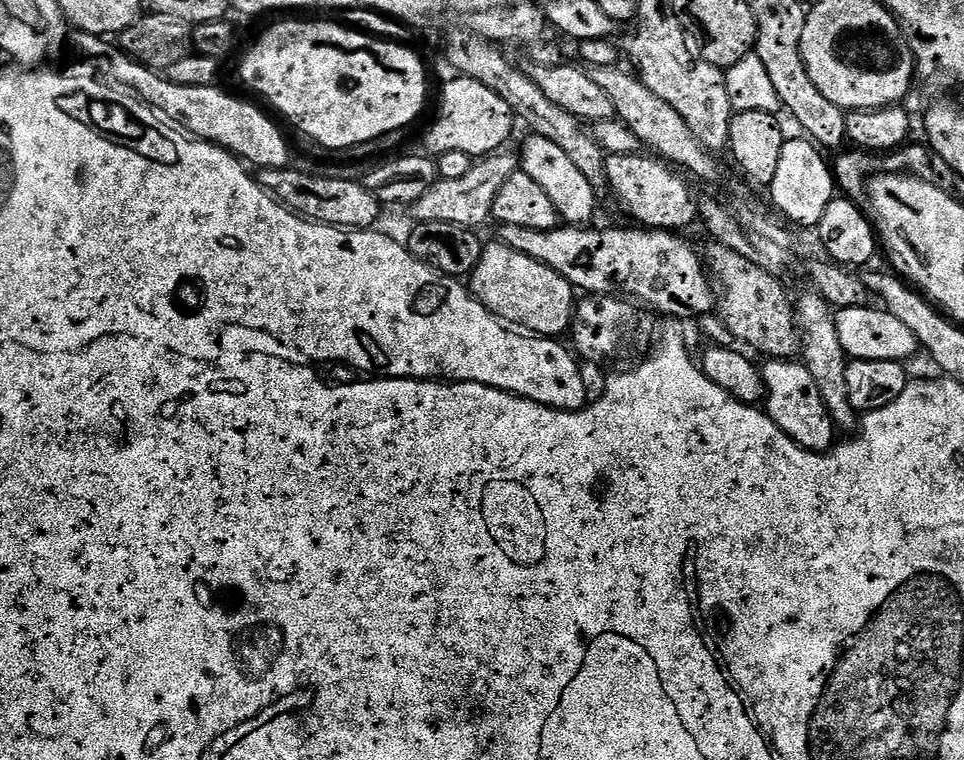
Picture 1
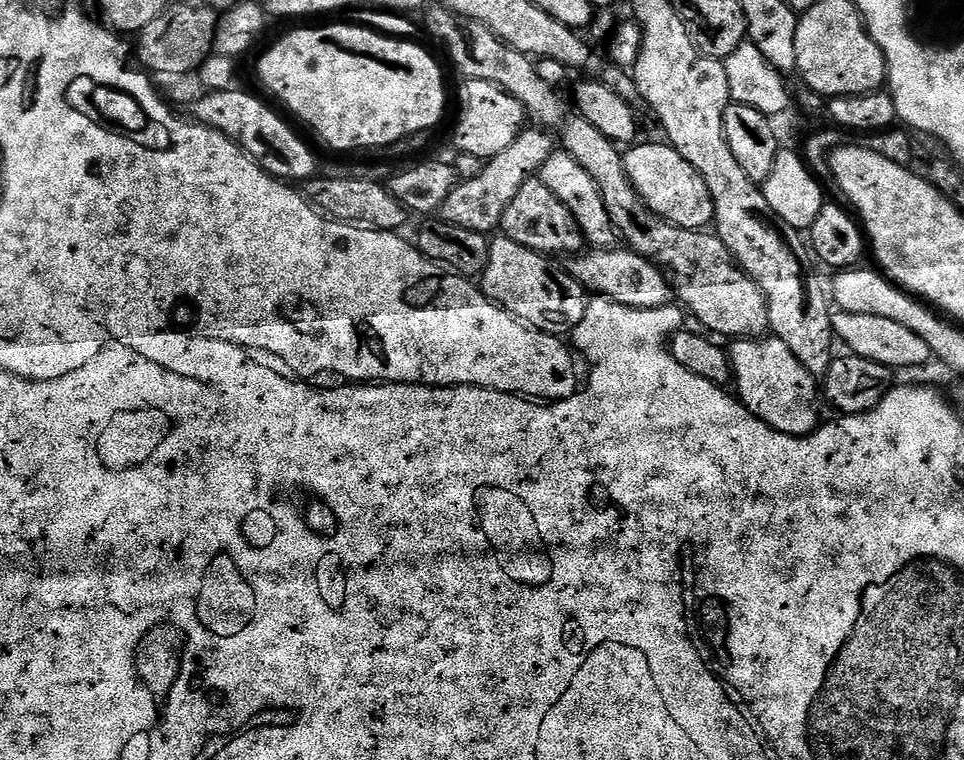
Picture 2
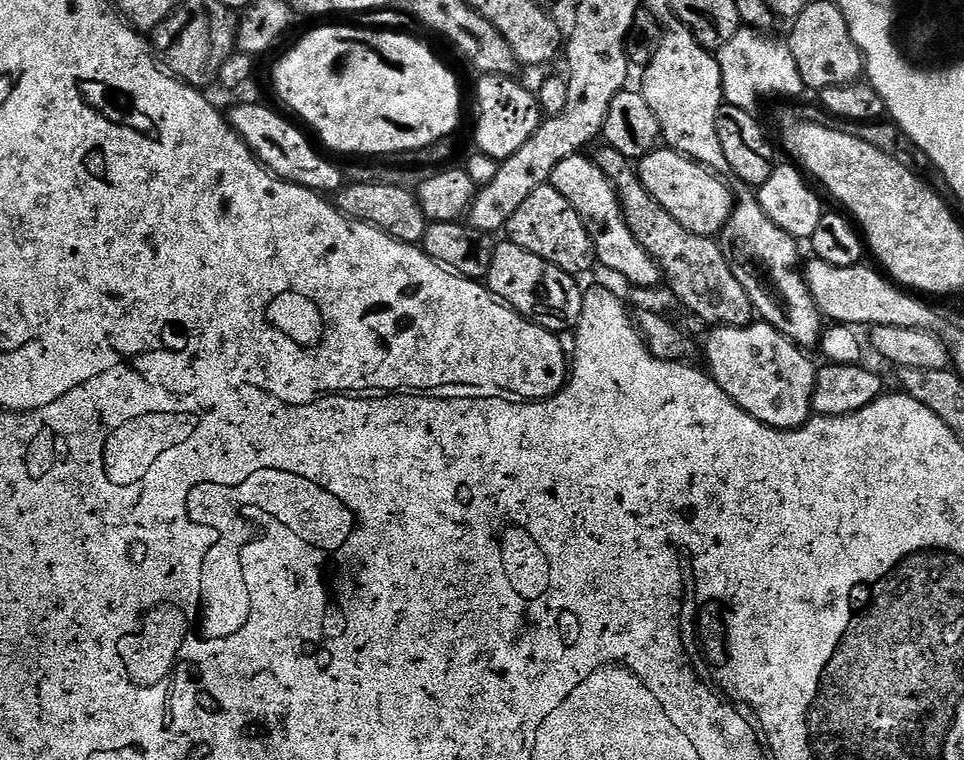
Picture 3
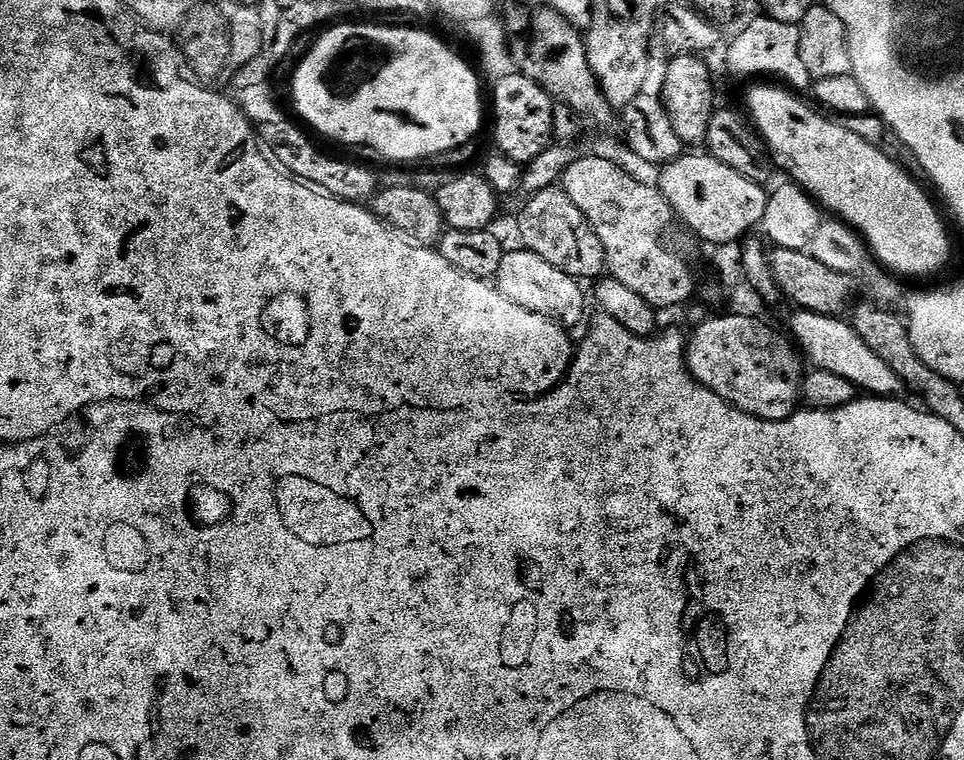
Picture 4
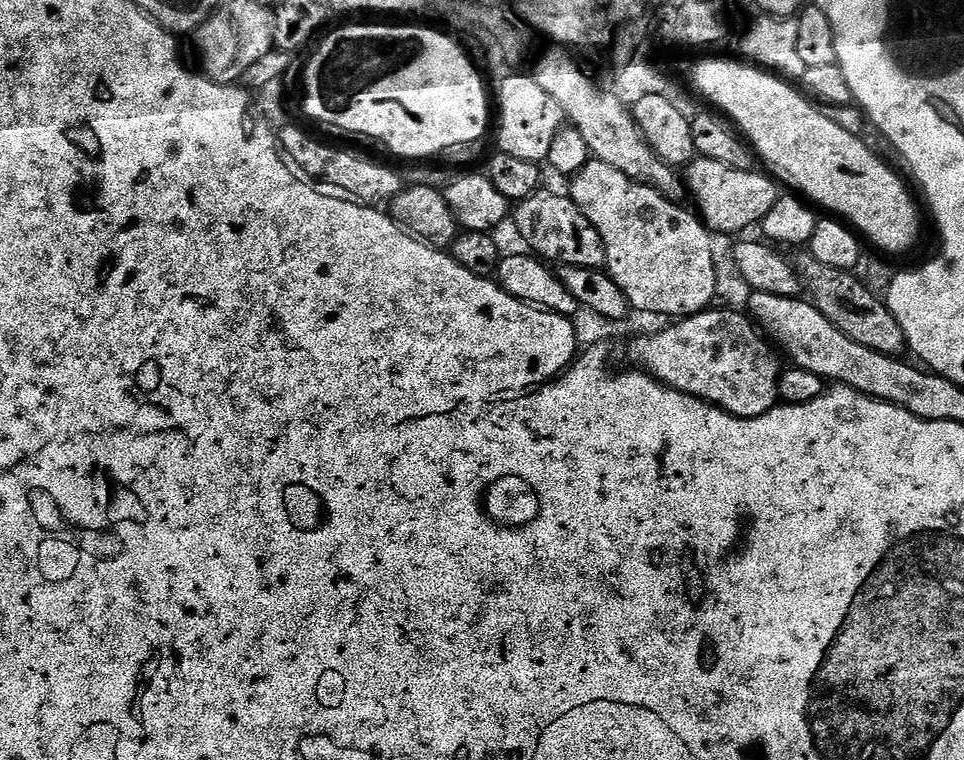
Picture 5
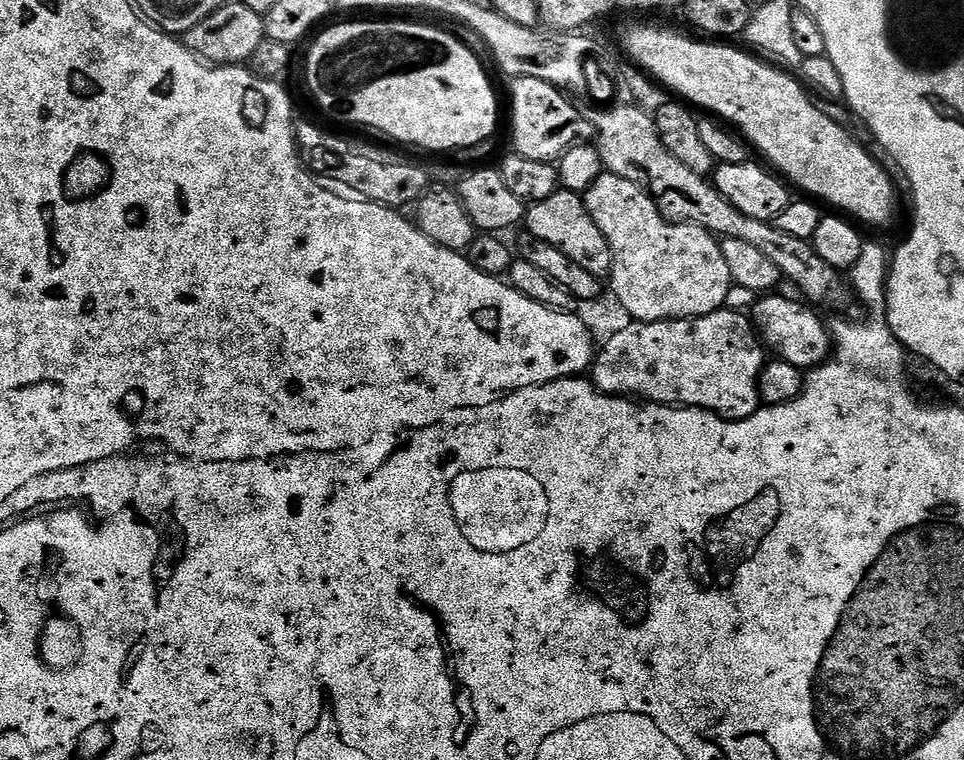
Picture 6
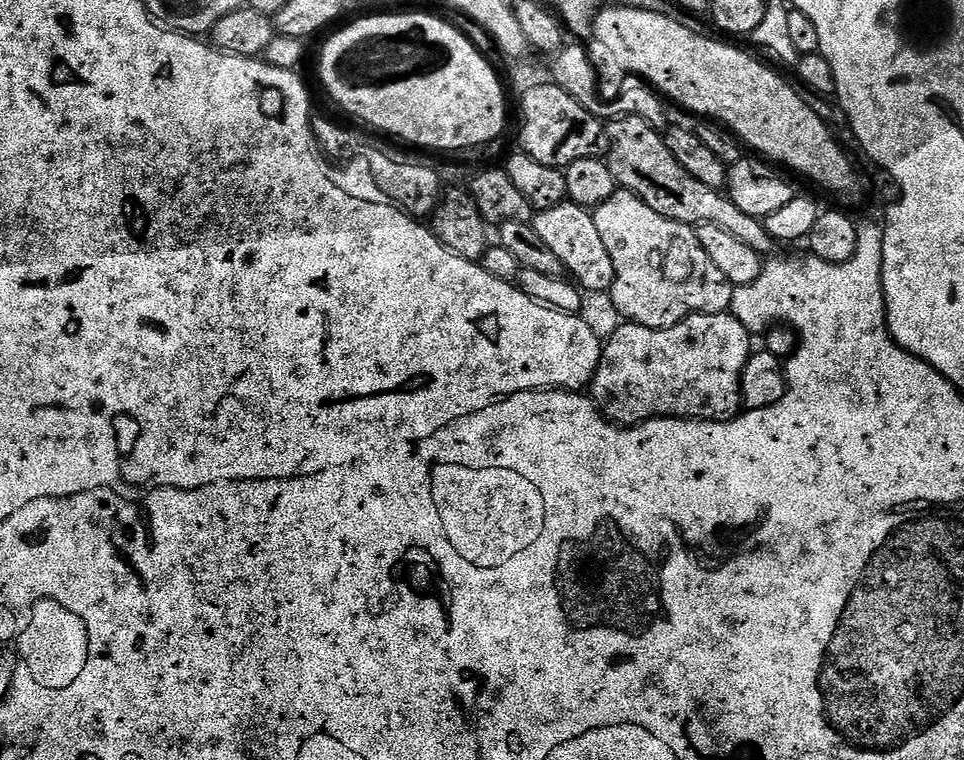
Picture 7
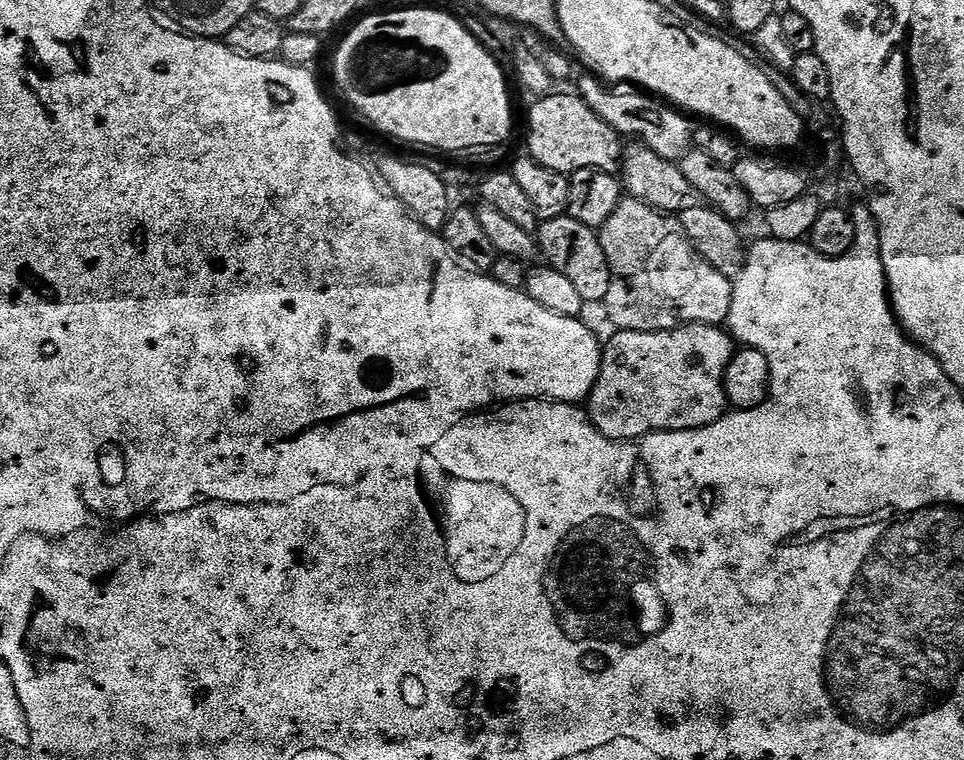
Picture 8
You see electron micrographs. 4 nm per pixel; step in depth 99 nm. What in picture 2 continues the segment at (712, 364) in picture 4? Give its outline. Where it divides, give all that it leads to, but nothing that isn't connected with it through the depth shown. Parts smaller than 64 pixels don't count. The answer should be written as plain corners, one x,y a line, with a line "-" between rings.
736,338
731,341
731,344
730,359
734,371
734,392
740,403
762,422
766,422
782,434
808,436
816,431
822,420
820,417
822,392
818,387
817,377
812,376
810,370
802,366
802,362
798,362
794,350
790,350
790,346
786,346
784,340
777,338

